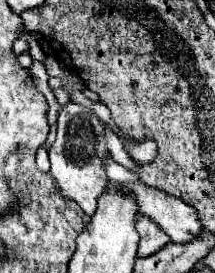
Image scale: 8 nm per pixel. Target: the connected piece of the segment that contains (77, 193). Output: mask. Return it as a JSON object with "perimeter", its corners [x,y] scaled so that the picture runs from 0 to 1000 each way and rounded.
{"perimeter":[[[312,377],[265,436],[265,509],[228,553],[228,582],[237,582],[228,634],[256,648],[265,685],[302,700],[312,722],[340,722],[340,736],[358,736],[405,788],[442,780],[451,722],[488,692],[498,634],[479,604],[488,582],[507,575],[516,560],[488,516],[488,451],[414,392]]]}

